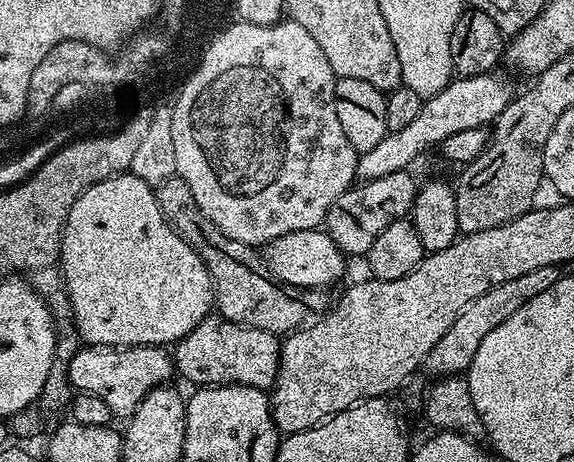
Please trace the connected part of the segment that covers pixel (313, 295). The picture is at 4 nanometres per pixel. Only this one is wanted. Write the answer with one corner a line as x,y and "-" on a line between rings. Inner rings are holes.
173,177
162,181
155,188
155,193
158,205
162,209
167,222
180,219
184,225
188,223
192,227
194,223
198,223
198,225
204,227
206,239
200,239
200,245
196,245
196,248
194,248
194,245
190,245
190,249
194,249
194,253
198,253
198,257
202,257
202,261
210,273
214,292
214,307
223,318
243,327
262,329
270,332
271,335
283,337
313,322
313,320
329,310
329,292
324,289
316,290
306,287
306,293
310,293
310,297
304,297
304,305
290,305
284,299
276,299
276,301
270,299
270,295
266,295
266,281
264,279
260,279
260,277
252,275
248,269
232,263
232,239
226,237
226,233
219,231
205,217
202,209
198,209
198,201
194,201
194,193
190,193
190,185
186,185
184,179
-
308,305
311,306
306,311
-
292,307
296,307
296,309
292,309

